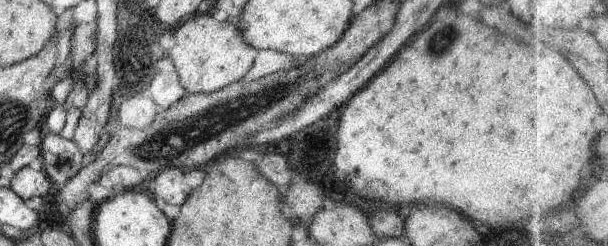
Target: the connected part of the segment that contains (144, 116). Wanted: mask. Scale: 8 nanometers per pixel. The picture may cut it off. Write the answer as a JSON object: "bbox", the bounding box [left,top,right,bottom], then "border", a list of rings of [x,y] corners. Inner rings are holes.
{"bbox":[118,96,161,129],"border":[[[131,96],[121,104],[118,120],[122,127],[147,129],[161,110],[149,97]]]}

